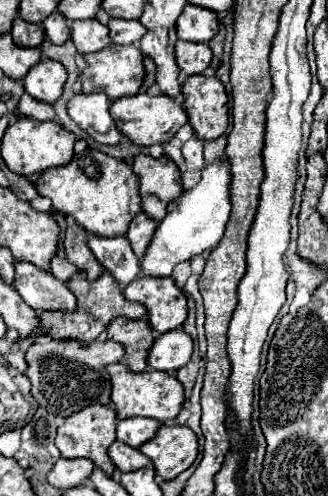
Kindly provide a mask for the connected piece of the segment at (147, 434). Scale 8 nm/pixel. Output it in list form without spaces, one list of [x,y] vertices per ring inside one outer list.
[[[133,417],[121,420],[117,424],[117,440],[127,442],[131,446],[143,446],[145,442],[149,442],[157,430],[161,428],[161,424],[157,420],[149,417]]]

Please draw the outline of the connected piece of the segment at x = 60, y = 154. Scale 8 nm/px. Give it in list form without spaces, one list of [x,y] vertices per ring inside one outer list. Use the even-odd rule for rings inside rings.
[[[19,118],[13,126],[7,128],[1,144],[1,154],[11,172],[21,176],[33,176],[33,174],[41,174],[47,168],[67,164],[73,158],[75,140],[77,140],[75,134],[59,126],[57,122]]]

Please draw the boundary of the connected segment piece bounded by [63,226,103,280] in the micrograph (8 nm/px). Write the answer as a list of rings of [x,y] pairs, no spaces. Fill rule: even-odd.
[[[81,226],[67,228],[65,234],[65,256],[79,270],[87,272],[89,280],[97,280],[103,274],[103,266],[95,260],[91,248],[87,246],[87,232]]]

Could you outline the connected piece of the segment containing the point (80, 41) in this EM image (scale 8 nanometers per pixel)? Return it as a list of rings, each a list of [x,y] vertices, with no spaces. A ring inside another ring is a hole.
[[[79,20],[71,26],[71,40],[81,54],[93,54],[111,44],[109,30],[99,20]]]

